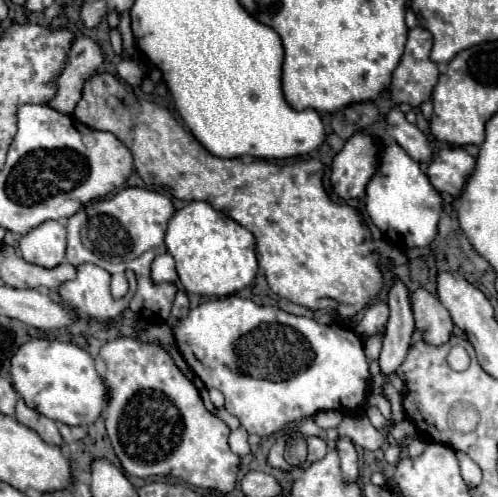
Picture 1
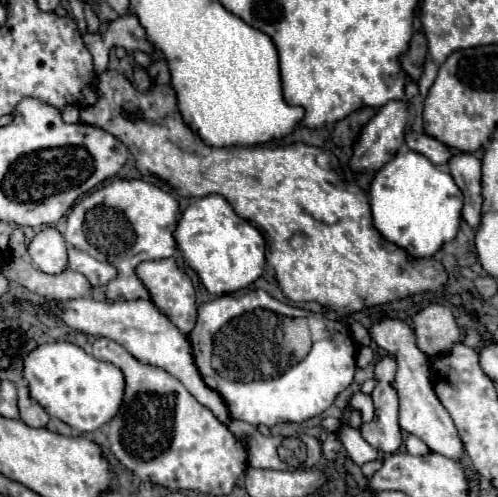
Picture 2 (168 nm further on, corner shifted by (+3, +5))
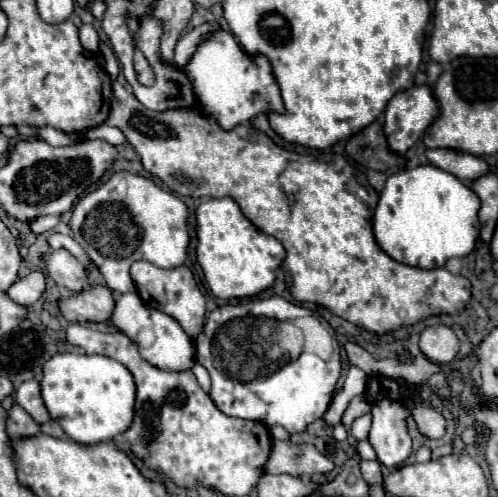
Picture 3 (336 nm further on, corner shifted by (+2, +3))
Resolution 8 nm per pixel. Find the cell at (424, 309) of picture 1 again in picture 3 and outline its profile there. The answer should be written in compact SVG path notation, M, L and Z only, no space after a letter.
M435 325L427 327L421 333L419 349L425 357L429 357L433 363L451 363L459 353L459 339L447 325Z

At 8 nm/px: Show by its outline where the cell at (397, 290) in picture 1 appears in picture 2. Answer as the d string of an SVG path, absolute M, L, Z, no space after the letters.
M384 357L376 365L378 385L372 393L374 399L374 419L360 427L362 437L384 453L396 453L402 445L402 429L398 425L398 393L392 387L396 373L396 361Z

